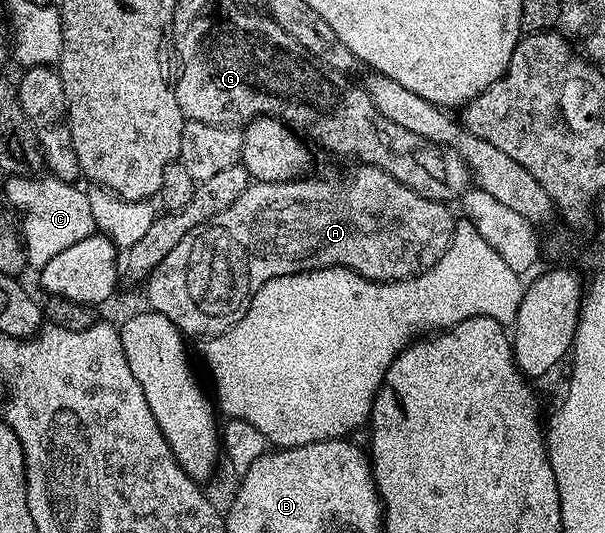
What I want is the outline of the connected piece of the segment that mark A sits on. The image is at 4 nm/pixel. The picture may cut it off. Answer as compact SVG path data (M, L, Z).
M362 165L359 168L355 175L348 176L346 180L303 177L288 181L276 181L275 183L251 182L250 186L244 189L244 193L240 193L240 197L236 197L236 201L232 201L232 205L228 205L228 209L224 209L220 213L216 213L216 217L196 225L196 229L192 229L185 235L180 241L180 245L176 245L176 249L172 249L172 253L168 253L168 257L164 257L164 261L160 261L160 265L156 265L156 269L144 283L146 299L150 302L147 303L149 310L159 311L163 319L178 326L178 330L183 336L213 337L223 335L229 327L236 325L236 321L240 321L240 317L244 317L244 313L248 313L248 305L255 293L265 283L276 277L295 275L301 271L318 271L322 267L347 267L349 271L355 271L356 274L363 275L366 279L374 279L378 283L393 283L396 279L412 279L416 275L425 273L428 268L440 261L440 257L444 257L444 253L452 241L456 215L449 211L451 208L447 204L420 197L412 189L408 189L403 183L381 171L379 167Z

